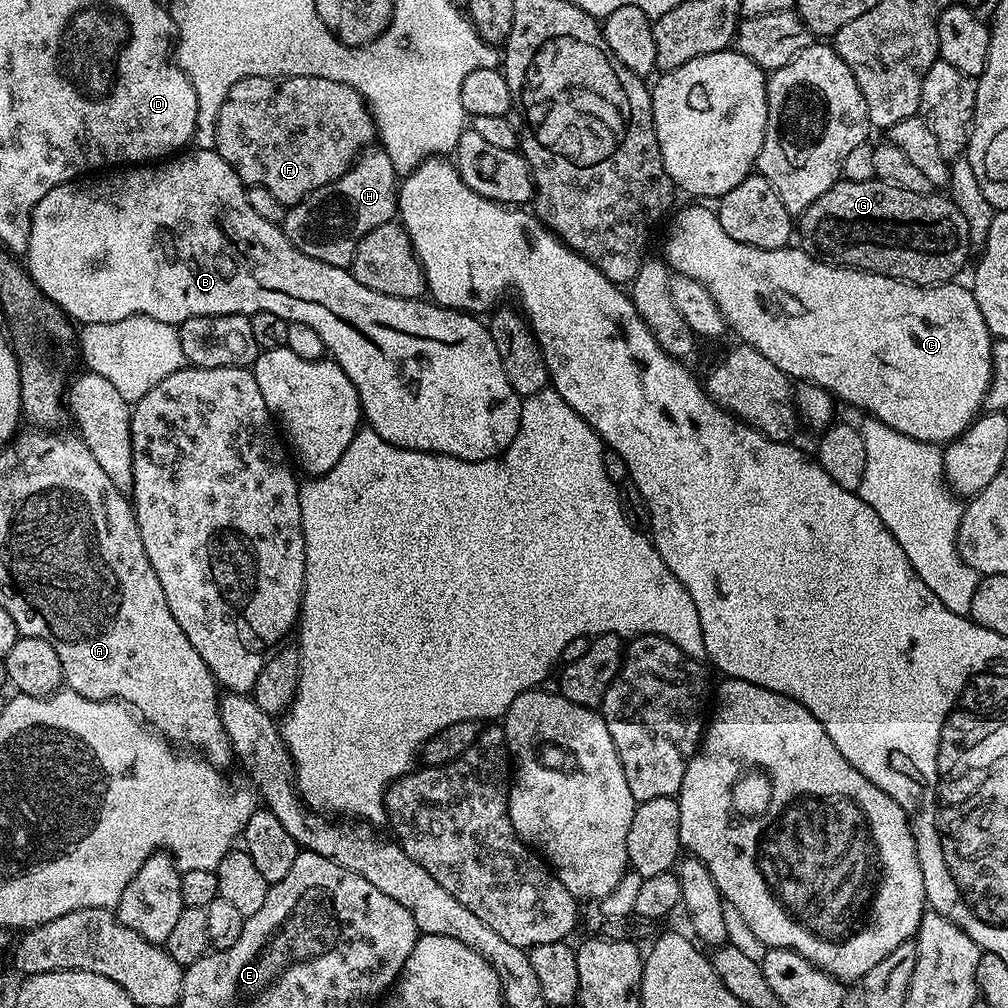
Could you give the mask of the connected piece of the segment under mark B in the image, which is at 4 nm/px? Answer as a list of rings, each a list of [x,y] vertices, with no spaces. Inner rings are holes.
[[[193,147],[165,159],[159,166],[124,166],[119,170],[108,170],[103,174],[92,174],[87,178],[77,178],[54,186],[54,190],[50,190],[50,194],[46,194],[46,198],[42,198],[42,202],[38,202],[38,206],[34,206],[32,211],[26,267],[29,273],[34,274],[38,287],[62,311],[67,312],[69,320],[80,326],[94,322],[122,322],[122,318],[131,316],[149,316],[158,318],[158,322],[178,326],[186,322],[186,318],[250,317],[256,312],[278,314],[278,318],[283,320],[305,323],[313,327],[315,333],[322,338],[327,355],[335,360],[338,366],[342,366],[346,378],[350,378],[354,390],[358,390],[360,411],[367,427],[373,428],[386,442],[399,448],[409,448],[415,452],[439,452],[441,456],[453,456],[459,460],[492,460],[495,456],[501,456],[510,446],[510,442],[514,442],[514,434],[518,434],[522,398],[510,386],[506,370],[502,370],[502,358],[498,358],[498,346],[494,346],[494,338],[487,323],[479,324],[475,315],[462,312],[458,308],[442,308],[424,298],[407,300],[378,294],[378,290],[362,286],[362,282],[358,282],[348,268],[335,268],[302,254],[286,238],[281,225],[266,222],[266,218],[255,213],[248,201],[246,185],[214,150]]]

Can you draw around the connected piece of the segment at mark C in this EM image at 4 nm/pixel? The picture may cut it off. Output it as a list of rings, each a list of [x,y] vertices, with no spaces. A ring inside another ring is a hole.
[[[692,202],[689,208],[684,208],[676,217],[671,217],[672,225],[668,228],[668,237],[664,240],[663,259],[673,273],[689,276],[702,282],[710,290],[720,313],[724,315],[724,323],[740,335],[739,339],[754,350],[758,350],[765,358],[770,358],[778,370],[782,370],[793,381],[806,384],[817,384],[825,388],[837,401],[845,400],[856,408],[861,408],[873,420],[886,422],[898,434],[906,434],[915,440],[927,444],[947,446],[958,439],[972,421],[981,415],[984,399],[992,381],[992,345],[994,337],[986,326],[986,318],[982,318],[982,310],[978,310],[978,302],[974,298],[971,287],[960,285],[960,282],[947,284],[907,284],[904,280],[895,280],[882,274],[861,272],[858,268],[845,268],[835,264],[827,264],[818,260],[799,246],[762,250],[758,246],[746,246],[742,242],[734,242],[726,230],[722,230],[722,222],[715,211],[703,208],[703,203]]]

